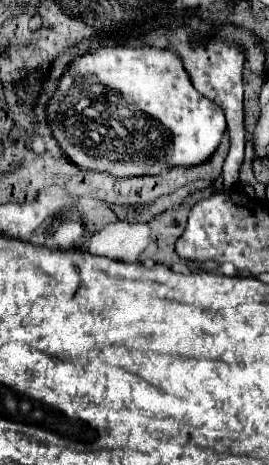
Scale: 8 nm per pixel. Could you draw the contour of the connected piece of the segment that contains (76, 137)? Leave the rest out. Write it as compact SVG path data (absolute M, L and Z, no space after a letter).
M153 46L91 50L69 64L55 92L61 108L49 108L53 134L63 152L83 170L99 170L125 178L157 176L171 166L197 166L209 160L225 132L223 110L193 88L187 70L171 50Z

